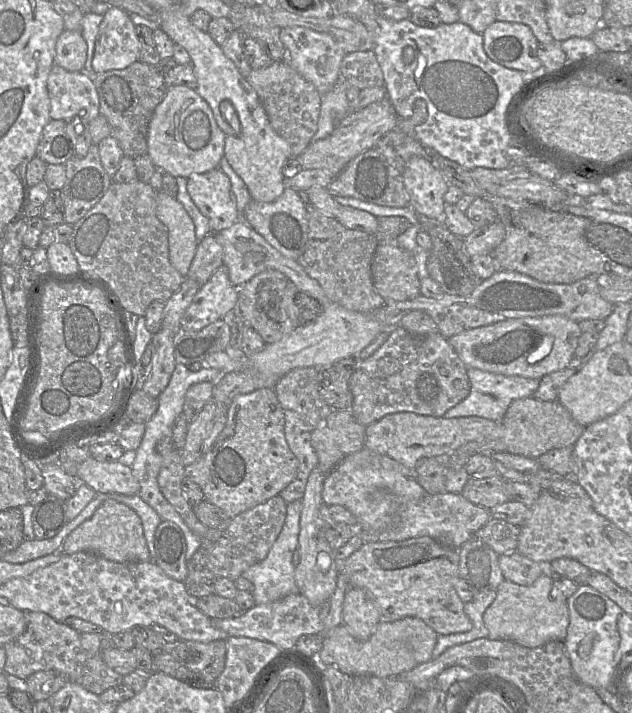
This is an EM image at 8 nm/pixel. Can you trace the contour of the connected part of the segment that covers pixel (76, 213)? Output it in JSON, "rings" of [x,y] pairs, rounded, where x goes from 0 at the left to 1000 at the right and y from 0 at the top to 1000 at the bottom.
{"rings":[[[150,202],[133,220],[111,222],[103,236],[104,252],[97,265],[101,311],[117,316],[161,278],[179,252],[168,243]]]}

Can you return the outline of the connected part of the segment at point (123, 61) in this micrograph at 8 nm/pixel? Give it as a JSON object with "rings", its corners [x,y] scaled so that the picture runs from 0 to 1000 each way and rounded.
{"rings":[[[176,8],[152,50],[146,95],[150,102],[196,97],[220,86],[223,62],[207,20]]]}

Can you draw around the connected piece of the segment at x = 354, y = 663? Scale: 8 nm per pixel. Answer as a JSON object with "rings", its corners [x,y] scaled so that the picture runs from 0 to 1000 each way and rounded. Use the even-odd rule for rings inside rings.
{"rings":[[[660,865],[600,872],[581,899],[566,899],[540,875],[511,889],[511,906],[503,924],[509,931],[557,948],[623,950],[679,928],[691,896],[693,889]]]}

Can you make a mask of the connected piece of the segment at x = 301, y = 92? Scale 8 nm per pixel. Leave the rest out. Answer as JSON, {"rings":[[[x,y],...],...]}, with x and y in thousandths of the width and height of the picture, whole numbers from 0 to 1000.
{"rings":[[[454,84],[432,86],[419,95],[399,98],[389,111],[405,128],[430,180],[457,201],[460,222],[472,222],[502,185],[508,133]]]}

